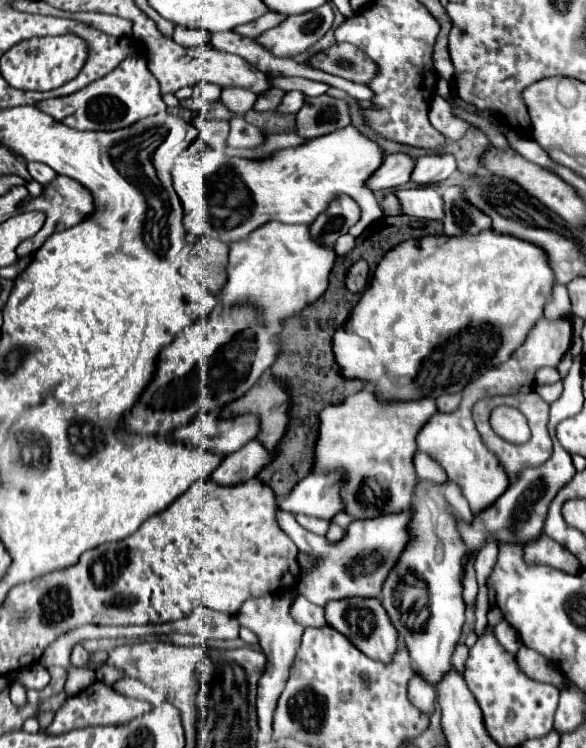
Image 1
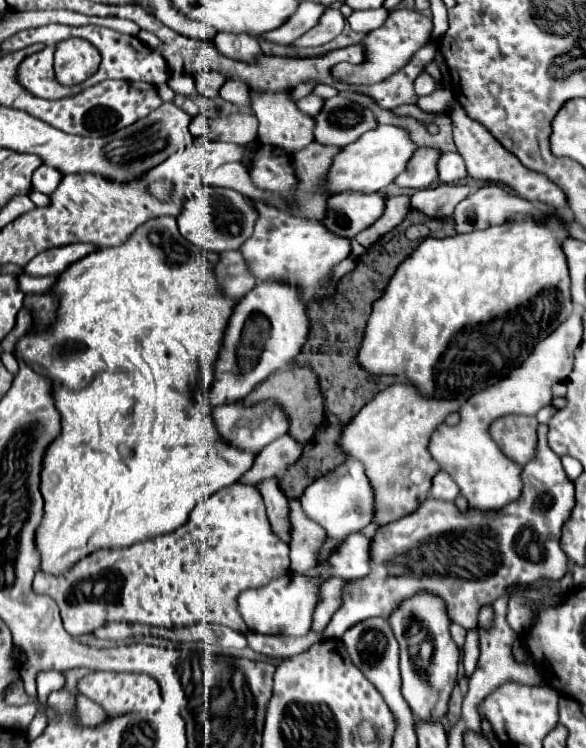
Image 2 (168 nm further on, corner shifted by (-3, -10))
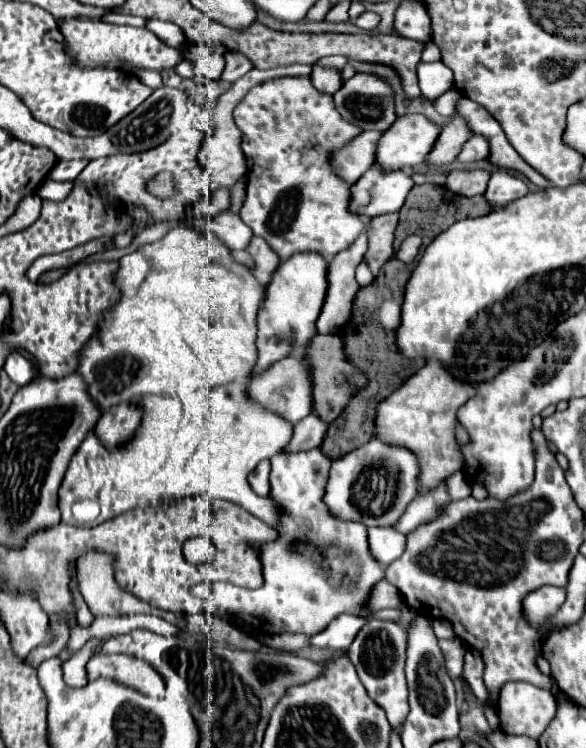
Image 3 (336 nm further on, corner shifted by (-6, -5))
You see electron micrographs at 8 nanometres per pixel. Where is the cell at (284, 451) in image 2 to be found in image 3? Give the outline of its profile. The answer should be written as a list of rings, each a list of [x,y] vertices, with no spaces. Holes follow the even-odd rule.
[[[309,414],[307,418],[295,424],[295,432],[293,432],[291,444],[287,446],[287,452],[319,448],[325,438],[325,432],[327,432],[327,422],[321,422],[321,418],[315,414]]]

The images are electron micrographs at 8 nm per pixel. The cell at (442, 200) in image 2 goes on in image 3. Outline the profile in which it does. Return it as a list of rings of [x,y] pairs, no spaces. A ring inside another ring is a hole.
[[[481,168],[451,170],[449,176],[447,176],[445,190],[449,190],[451,194],[461,194],[461,196],[483,194],[483,190],[487,188],[489,176],[491,174],[487,170],[481,170]]]

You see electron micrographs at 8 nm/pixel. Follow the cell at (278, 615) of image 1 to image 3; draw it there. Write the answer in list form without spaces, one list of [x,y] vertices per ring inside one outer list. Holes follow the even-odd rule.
[[[315,448],[315,450],[309,450],[309,452],[297,452],[297,454],[281,452],[281,454],[277,454],[277,456],[271,458],[271,476],[269,476],[269,482],[271,482],[271,494],[269,494],[269,496],[271,496],[275,502],[279,502],[279,522],[275,524],[275,530],[279,532],[279,538],[277,538],[275,542],[259,544],[257,554],[259,554],[259,558],[261,558],[261,566],[263,566],[263,586],[257,588],[257,590],[249,590],[249,588],[237,588],[237,586],[233,586],[233,584],[223,584],[223,592],[221,592],[221,588],[213,588],[211,594],[203,594],[203,602],[205,602],[205,606],[207,606],[209,610],[219,612],[219,614],[225,614],[225,612],[227,612],[227,614],[231,614],[231,616],[237,616],[237,618],[241,618],[243,622],[251,624],[253,628],[266,630],[266,634],[290,632],[304,633],[309,636],[319,634],[321,630],[325,630],[325,628],[329,626],[329,622],[335,620],[335,618],[341,616],[341,614],[353,614],[353,616],[361,616],[361,618],[367,618],[367,616],[371,614],[371,610],[367,608],[367,600],[369,600],[369,596],[371,596],[373,586],[375,586],[379,580],[385,578],[385,568],[383,568],[379,562],[375,562],[373,556],[371,556],[371,552],[369,552],[367,528],[365,528],[363,524],[359,524],[359,522],[341,522],[339,518],[333,518],[333,514],[327,510],[327,506],[325,506],[325,502],[323,502],[323,494],[325,494],[325,486],[327,486],[327,478],[329,478],[329,466],[331,466],[331,458],[327,458],[327,456],[321,452],[321,448]],[[335,544],[341,546],[341,548],[345,548],[345,552],[339,554],[339,556],[341,556],[341,564],[337,564],[337,566],[331,564],[331,566],[329,566],[329,562],[327,562],[327,558],[329,558],[327,548],[331,548],[331,546],[335,546]],[[347,556],[351,558],[351,564],[353,564],[351,568],[345,568],[345,558],[347,558]]]

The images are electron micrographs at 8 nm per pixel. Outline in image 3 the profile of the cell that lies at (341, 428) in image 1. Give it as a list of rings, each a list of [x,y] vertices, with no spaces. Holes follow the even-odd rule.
[[[429,360],[399,390],[395,390],[389,398],[379,402],[375,422],[377,436],[383,438],[383,442],[405,446],[417,454],[421,464],[419,492],[435,490],[439,482],[463,468],[461,444],[455,438],[457,410],[475,394],[477,388],[467,386],[467,382],[455,382],[455,378],[451,378],[451,374],[443,370],[443,362]]]

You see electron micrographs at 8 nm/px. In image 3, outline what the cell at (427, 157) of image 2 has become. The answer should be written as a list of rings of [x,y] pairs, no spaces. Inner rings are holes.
[[[453,116],[453,120],[443,126],[443,132],[437,138],[435,148],[427,156],[427,160],[437,166],[451,164],[459,156],[463,142],[467,142],[467,138],[471,138],[471,136],[473,134],[471,134],[471,128],[467,126],[467,122],[463,122],[463,118],[459,118],[459,116]]]

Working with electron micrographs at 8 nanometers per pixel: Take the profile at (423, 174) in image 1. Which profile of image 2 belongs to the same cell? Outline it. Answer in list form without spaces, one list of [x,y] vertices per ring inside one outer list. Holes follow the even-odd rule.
[[[444,153],[440,157],[440,163],[438,163],[438,181],[440,183],[458,183],[466,175],[468,173],[466,173],[464,159],[460,157],[460,153]]]

